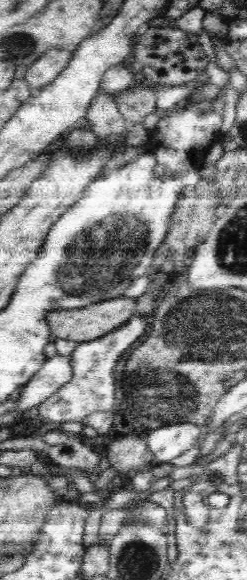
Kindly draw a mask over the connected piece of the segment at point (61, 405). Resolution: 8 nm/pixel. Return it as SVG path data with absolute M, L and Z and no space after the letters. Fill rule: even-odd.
M133 313L122 326L95 340L81 342L69 356L73 368L71 379L55 395L37 406L41 423L61 424L65 421L83 423L83 419L95 411L112 411L112 407L117 404L115 376L112 372L115 369L115 362L119 361L119 356L125 353L139 336L142 336L145 327L147 327L147 318Z

